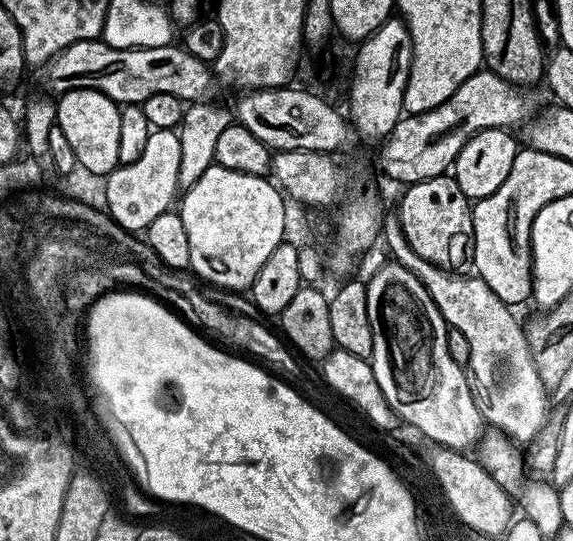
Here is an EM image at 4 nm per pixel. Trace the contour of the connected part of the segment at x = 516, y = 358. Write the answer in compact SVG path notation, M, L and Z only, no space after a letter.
M389 211L383 217L383 241L389 248L388 256L407 271L411 271L427 287L427 295L439 307L446 325L455 331L463 331L471 347L467 372L473 398L481 412L482 422L507 434L512 441L528 443L539 435L551 412L550 390L543 383L525 338L525 325L517 322L514 310L483 279L476 275L464 277L464 272L440 269L427 259L415 255L403 235L401 220L396 212Z

